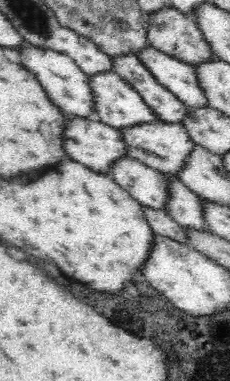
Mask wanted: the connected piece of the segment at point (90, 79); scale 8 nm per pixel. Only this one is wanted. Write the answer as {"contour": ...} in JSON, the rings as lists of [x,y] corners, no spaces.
{"contour":[[[112,70],[86,73],[86,84],[93,96],[93,116],[112,127],[156,118],[142,97]]]}

